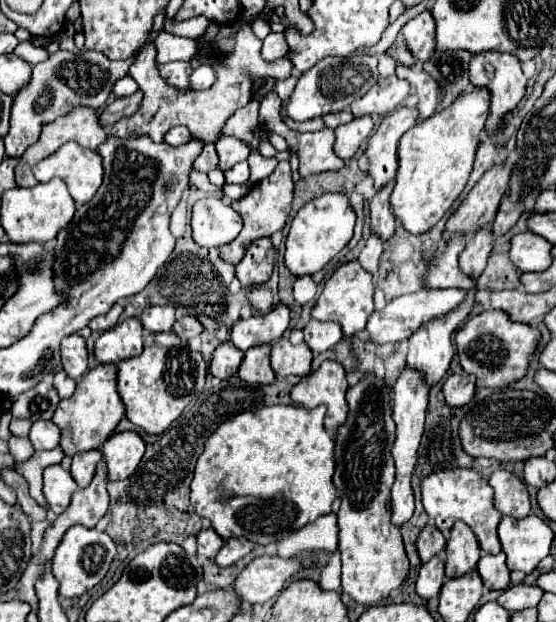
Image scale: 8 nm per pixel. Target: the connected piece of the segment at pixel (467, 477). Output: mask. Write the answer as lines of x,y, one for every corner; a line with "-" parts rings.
443,469
427,475
421,481
421,503
431,521
441,529
441,533
447,533
455,521
465,521
473,529
485,553
495,555
501,551
497,539
497,525
501,521
501,513
493,507
491,485
475,469

